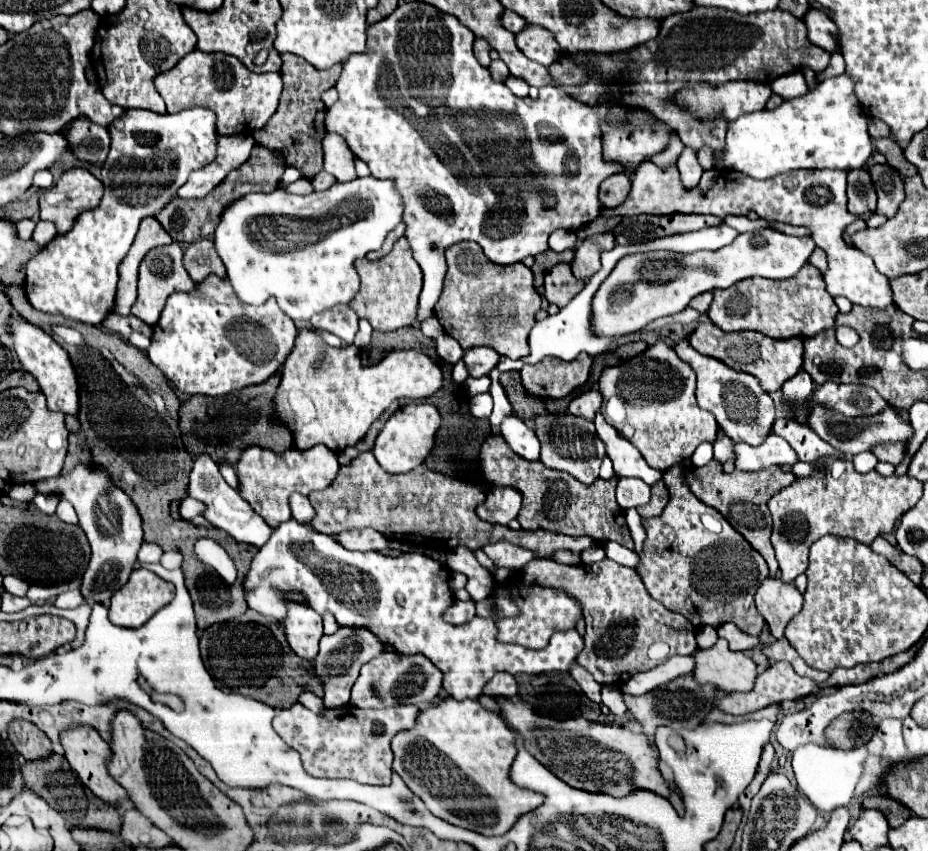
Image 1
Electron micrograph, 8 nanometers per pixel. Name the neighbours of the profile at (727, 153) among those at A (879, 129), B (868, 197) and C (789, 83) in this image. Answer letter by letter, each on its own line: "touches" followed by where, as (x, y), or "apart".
A: touches (867, 129)
B: touches (858, 167)
C: touches (797, 96)

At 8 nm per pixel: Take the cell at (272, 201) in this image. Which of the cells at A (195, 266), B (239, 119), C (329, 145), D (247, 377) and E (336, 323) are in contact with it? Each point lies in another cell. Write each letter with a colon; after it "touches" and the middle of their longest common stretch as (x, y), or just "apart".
A: touches (219, 256)
B: apart
C: touches (347, 181)
D: touches (261, 303)
E: touches (326, 309)

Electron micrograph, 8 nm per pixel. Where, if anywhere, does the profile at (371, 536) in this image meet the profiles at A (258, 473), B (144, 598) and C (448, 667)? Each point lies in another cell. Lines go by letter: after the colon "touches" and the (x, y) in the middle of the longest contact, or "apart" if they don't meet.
A: apart
B: apart
C: touches (354, 549)

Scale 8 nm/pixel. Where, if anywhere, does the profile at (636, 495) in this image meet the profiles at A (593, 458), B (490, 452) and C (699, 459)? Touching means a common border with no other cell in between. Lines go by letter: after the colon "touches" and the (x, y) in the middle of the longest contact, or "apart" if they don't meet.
A: apart
B: touches (615, 496)
C: apart

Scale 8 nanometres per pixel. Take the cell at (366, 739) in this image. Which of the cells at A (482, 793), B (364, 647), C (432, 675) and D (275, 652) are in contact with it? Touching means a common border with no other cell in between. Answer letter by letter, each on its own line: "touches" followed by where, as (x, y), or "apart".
A: touches (395, 735)
B: touches (336, 708)
C: touches (379, 708)
D: touches (287, 706)

